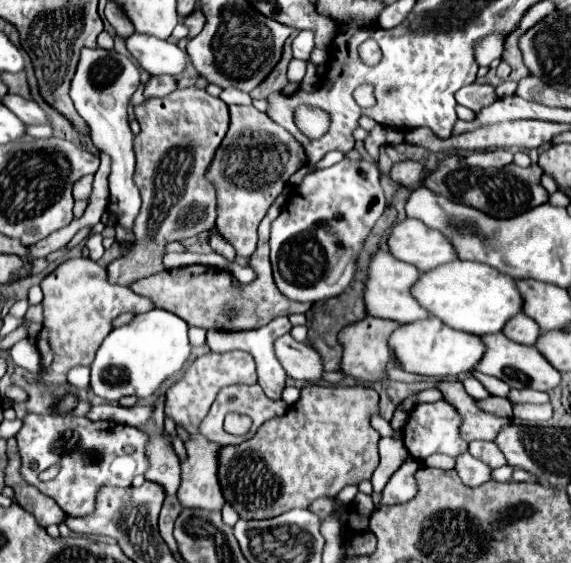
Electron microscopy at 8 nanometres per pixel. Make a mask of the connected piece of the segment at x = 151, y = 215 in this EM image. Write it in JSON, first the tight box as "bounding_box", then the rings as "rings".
{"bounding_box":[106,87,230,285],"rings":[[[196,87],[144,101],[136,107],[136,119],[140,123],[140,133],[134,139],[136,185],[140,185],[142,209],[134,221],[136,241],[132,249],[106,267],[108,279],[116,285],[132,285],[132,281],[162,273],[168,243],[214,227],[216,187],[206,179],[206,171],[230,123],[228,105]]]}

